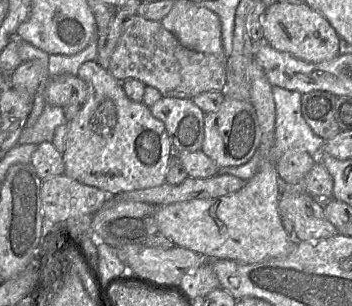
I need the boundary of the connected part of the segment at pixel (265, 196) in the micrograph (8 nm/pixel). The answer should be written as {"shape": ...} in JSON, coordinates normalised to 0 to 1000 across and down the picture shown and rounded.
{"shape":[[[719,193],[710,209],[710,333],[719,343],[741,428],[739,471],[724,497],[739,497],[736,546],[727,565],[699,592],[676,624],[594,650],[548,650],[455,670],[440,693],[452,761],[486,784],[497,804],[545,817],[594,846],[651,846],[696,863],[747,856],[778,843],[807,843],[827,827],[841,791],[807,752],[790,686],[798,592],[778,539],[778,415],[781,340],[773,281],[761,268],[747,225]]]}

